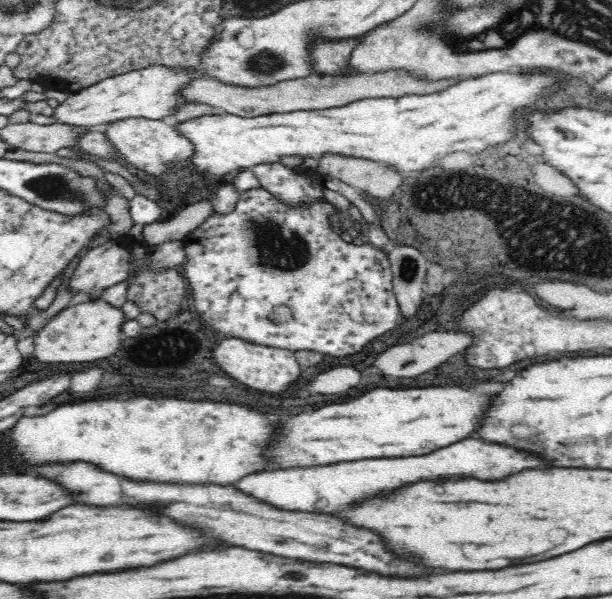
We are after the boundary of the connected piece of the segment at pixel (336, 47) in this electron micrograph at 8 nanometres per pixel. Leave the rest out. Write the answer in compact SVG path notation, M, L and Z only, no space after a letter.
M323 35L311 37L308 42L310 70L318 75L359 75L359 71L351 67L349 60L361 40L363 35L346 39L329 39Z

